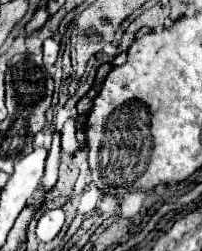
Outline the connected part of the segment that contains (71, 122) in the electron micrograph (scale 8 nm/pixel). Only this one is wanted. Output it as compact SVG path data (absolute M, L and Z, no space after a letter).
M83 115L76 116L76 120L69 118L64 124L61 135L61 149L65 153L73 153L80 148L76 133L77 133L77 122L83 123L86 117Z

